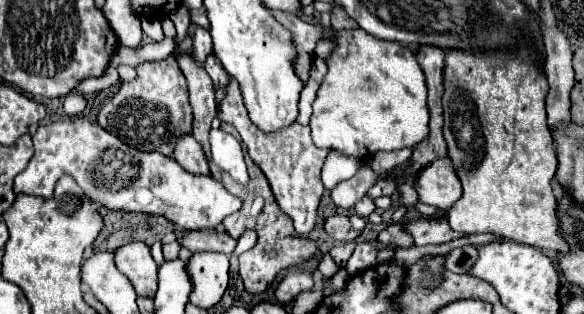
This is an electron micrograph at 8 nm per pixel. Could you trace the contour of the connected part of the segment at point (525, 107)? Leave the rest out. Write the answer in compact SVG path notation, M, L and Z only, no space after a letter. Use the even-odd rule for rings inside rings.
M520 47L518 53L468 53L446 51L444 69L444 137L448 145L448 157L462 181L464 193L452 205L448 221L452 229L472 233L498 233L516 243L526 243L538 249L568 253L568 243L560 235L556 197L552 189L552 177L556 173L554 139L546 125L546 93L548 81L544 71L536 65L536 57L528 47Z

